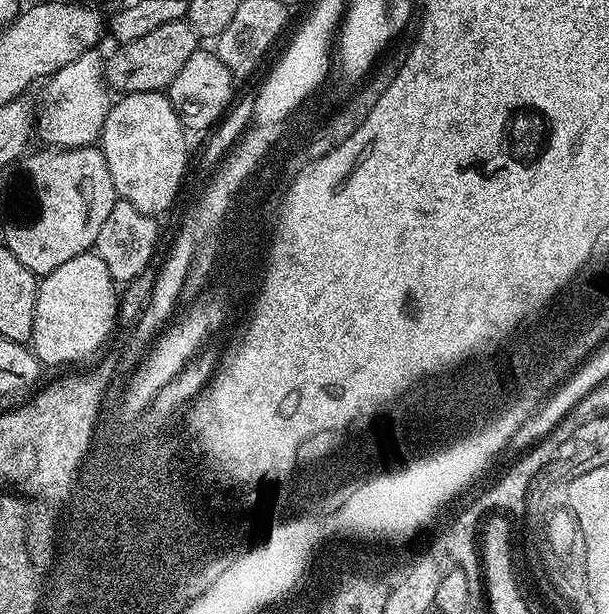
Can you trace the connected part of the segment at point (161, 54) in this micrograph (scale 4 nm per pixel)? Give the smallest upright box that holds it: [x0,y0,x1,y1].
[104,20,200,94]

